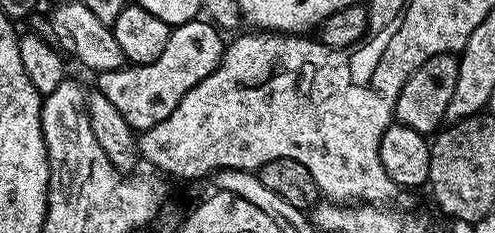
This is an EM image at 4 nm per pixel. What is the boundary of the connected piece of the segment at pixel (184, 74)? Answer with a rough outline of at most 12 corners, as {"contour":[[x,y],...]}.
{"contour":[[174,26],[153,63],[99,73],[132,129],[169,119],[218,67],[224,34]]}

